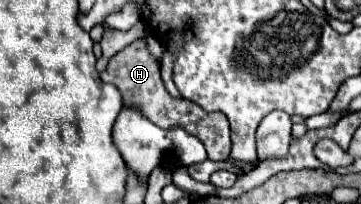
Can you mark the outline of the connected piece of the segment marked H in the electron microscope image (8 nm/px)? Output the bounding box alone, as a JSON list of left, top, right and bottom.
[100,39,230,161]

